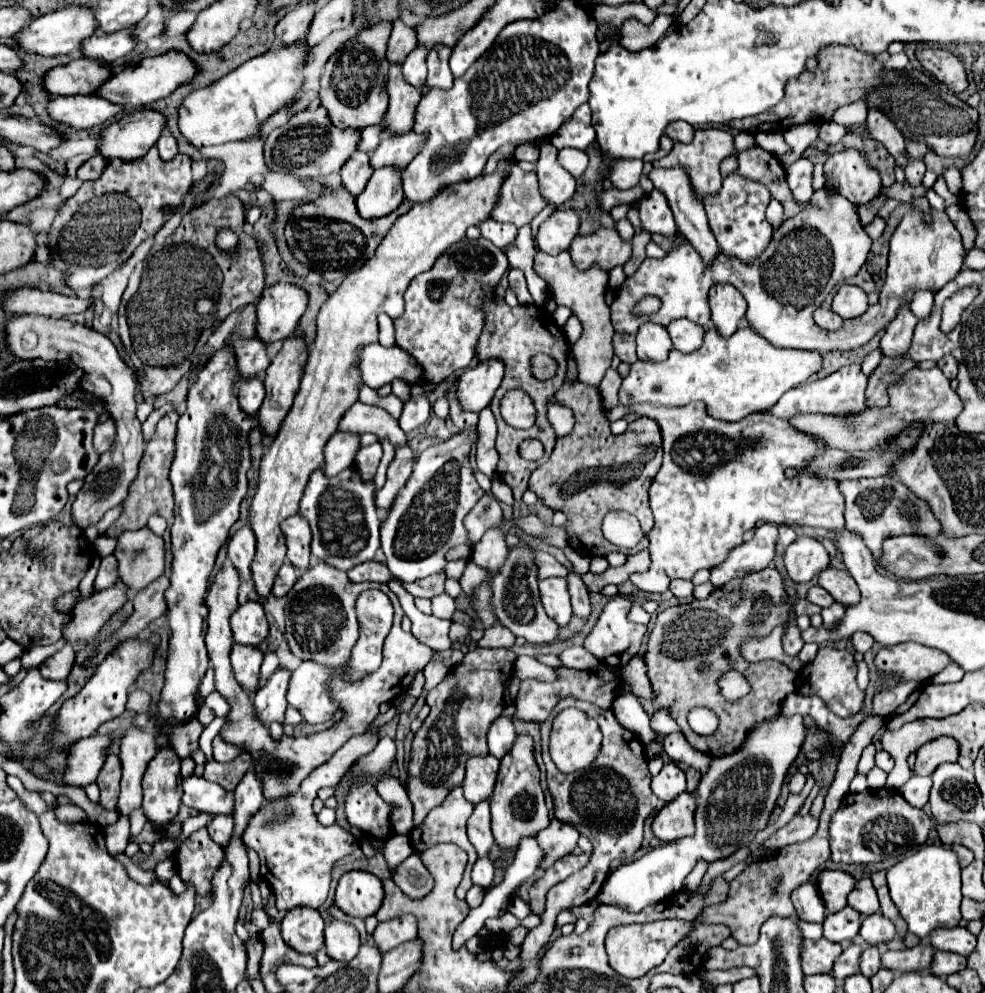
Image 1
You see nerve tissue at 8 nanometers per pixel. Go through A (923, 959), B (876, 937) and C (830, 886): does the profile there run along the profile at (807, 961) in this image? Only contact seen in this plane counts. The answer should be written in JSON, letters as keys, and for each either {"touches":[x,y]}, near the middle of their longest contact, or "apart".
{"A":"apart","B":"apart","C":"apart"}

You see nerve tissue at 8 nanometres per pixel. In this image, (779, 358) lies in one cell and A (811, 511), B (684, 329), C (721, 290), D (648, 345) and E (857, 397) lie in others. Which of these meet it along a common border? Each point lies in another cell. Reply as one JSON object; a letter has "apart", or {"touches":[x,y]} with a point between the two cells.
{"A":{"touches":[692,402]},"B":{"touches":[693,349]},"C":{"touches":[723,335]},"D":{"touches":[657,361]},"E":{"touches":[784,393]}}

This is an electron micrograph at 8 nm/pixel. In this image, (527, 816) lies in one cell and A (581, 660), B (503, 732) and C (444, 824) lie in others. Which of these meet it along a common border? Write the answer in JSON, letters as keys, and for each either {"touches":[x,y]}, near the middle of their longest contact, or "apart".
{"A":"apart","B":{"touches":[509,749]},"C":"apart"}

